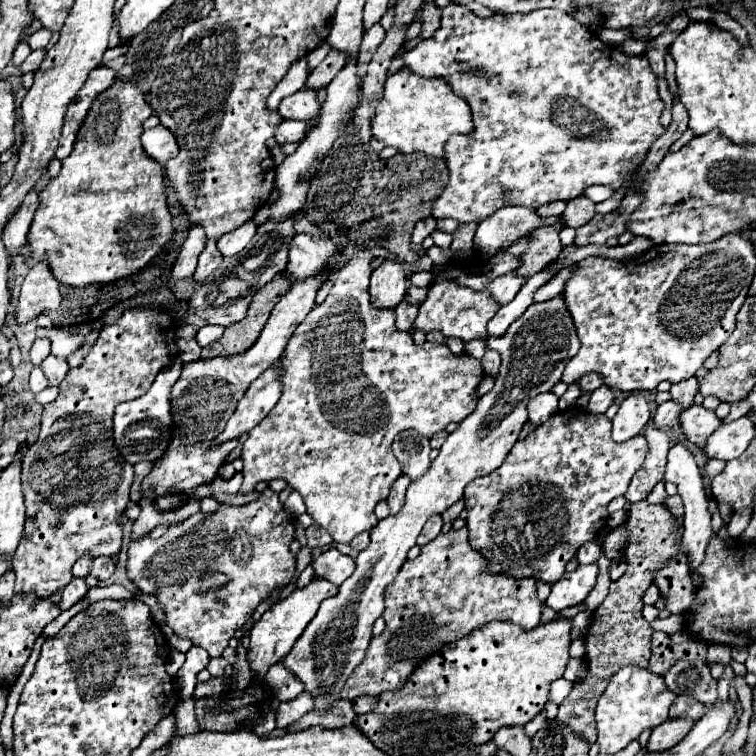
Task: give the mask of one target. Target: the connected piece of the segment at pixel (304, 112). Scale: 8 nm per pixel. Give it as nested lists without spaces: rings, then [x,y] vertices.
[[[301,89],[279,103],[279,115],[283,119],[297,119],[307,121],[319,113],[317,93],[311,89]]]

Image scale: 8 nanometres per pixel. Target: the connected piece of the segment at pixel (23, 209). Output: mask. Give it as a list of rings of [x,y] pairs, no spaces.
[[[31,189],[25,201],[21,203],[21,207],[15,211],[15,215],[7,221],[3,229],[3,243],[9,255],[17,255],[17,251],[27,245],[29,225],[31,225],[31,219],[37,207],[39,207],[39,191]]]

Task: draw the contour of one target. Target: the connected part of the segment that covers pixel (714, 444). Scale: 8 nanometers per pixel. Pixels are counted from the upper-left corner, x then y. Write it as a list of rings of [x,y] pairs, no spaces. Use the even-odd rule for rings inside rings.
[[[741,417],[737,421],[721,425],[705,445],[705,455],[709,459],[723,459],[731,461],[739,457],[755,437],[755,425],[749,417]]]

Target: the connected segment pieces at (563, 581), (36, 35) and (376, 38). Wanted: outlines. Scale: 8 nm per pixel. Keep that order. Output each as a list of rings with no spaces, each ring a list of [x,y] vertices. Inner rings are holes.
[[[591,563],[591,565],[579,565],[575,571],[565,573],[551,589],[545,605],[555,609],[557,613],[579,605],[585,601],[585,597],[589,595],[589,591],[595,587],[597,581],[597,573],[599,573],[599,565]]]
[[[43,27],[39,31],[30,34],[27,37],[27,43],[31,47],[31,50],[44,49],[49,43],[51,37],[52,32]]]
[[[373,25],[369,31],[365,31],[363,43],[361,43],[361,49],[359,49],[359,57],[357,57],[357,63],[359,63],[357,75],[359,75],[359,79],[365,77],[367,65],[369,65],[373,53],[377,51],[377,47],[381,45],[383,39],[385,39],[385,29],[381,25]]]

